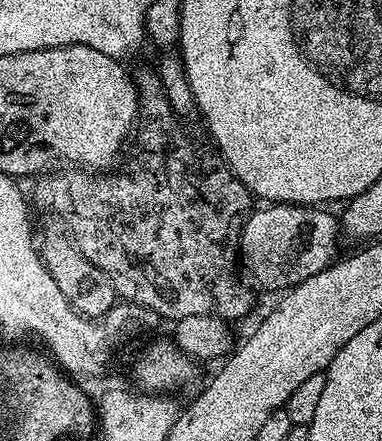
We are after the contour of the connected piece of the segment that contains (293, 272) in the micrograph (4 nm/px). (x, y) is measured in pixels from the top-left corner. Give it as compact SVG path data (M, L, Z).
M264 204L259 208L253 209L248 217L244 220L244 227L240 230L240 244L238 247L238 258L246 269L252 273L252 278L260 286L265 286L268 290L280 290L279 292L287 291L289 288L298 285L302 280L306 280L310 276L314 276L318 272L322 272L327 266L331 266L336 254L336 230L338 234L338 218L334 213L331 214L331 209L321 208L320 206L294 206L291 204Z

